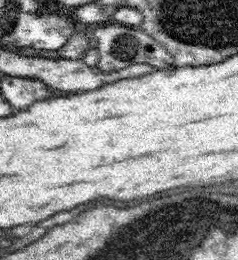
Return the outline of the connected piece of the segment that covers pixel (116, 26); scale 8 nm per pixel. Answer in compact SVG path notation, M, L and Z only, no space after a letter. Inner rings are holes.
M115 21L106 25L101 25L95 30L93 35L97 42L95 47L99 51L99 62L97 66L104 73L110 73L114 70L125 68L126 66L136 63L136 61L144 62L155 67L155 69L164 69L173 67L173 57L168 50L151 38L144 30L134 29L134 26L124 26L122 23Z

